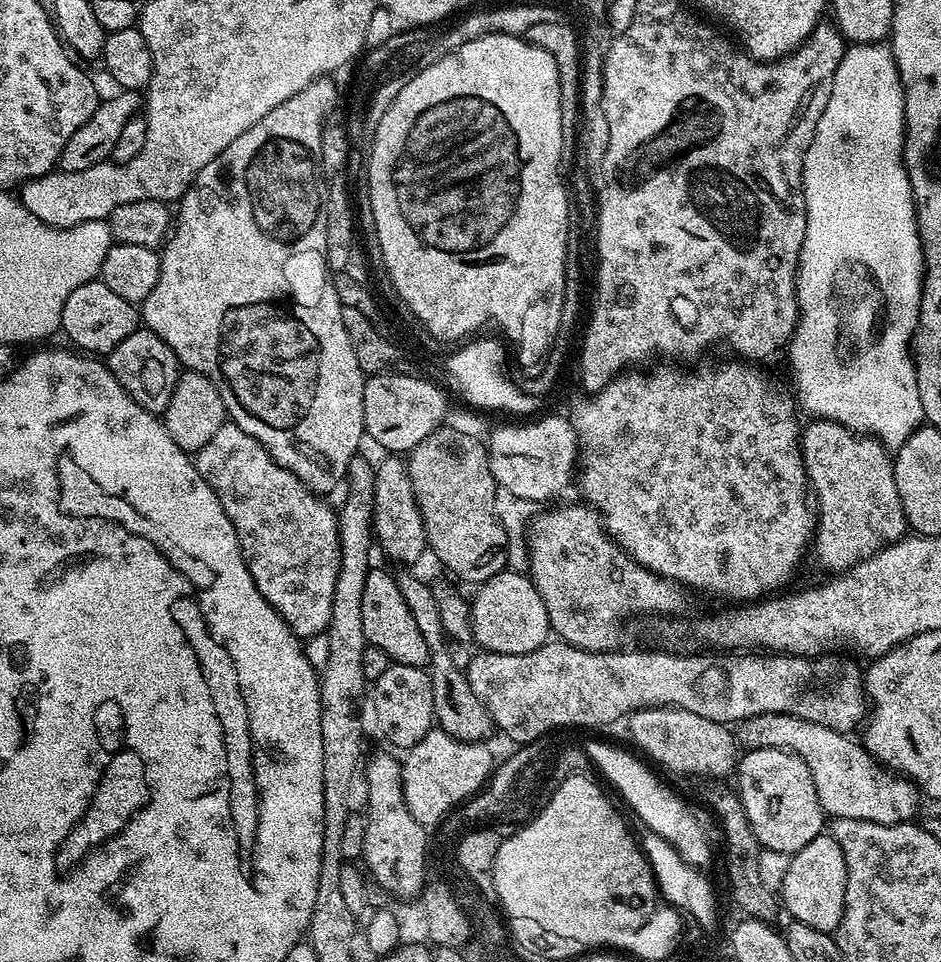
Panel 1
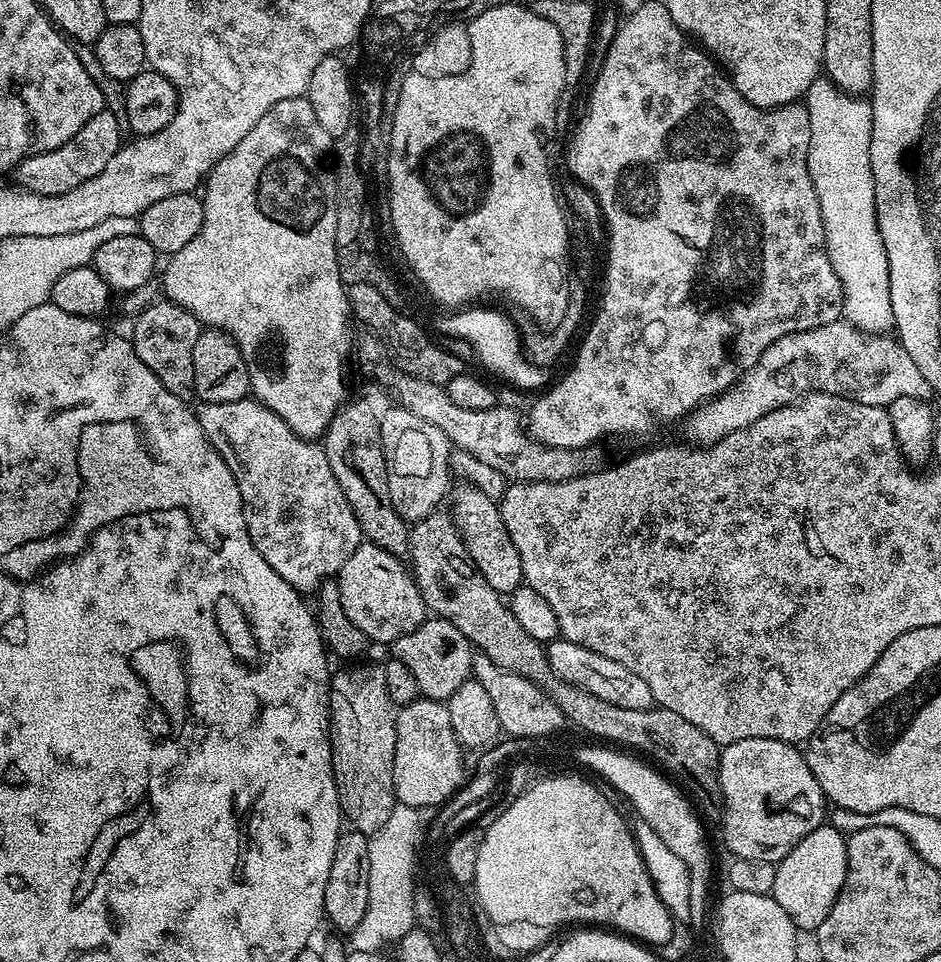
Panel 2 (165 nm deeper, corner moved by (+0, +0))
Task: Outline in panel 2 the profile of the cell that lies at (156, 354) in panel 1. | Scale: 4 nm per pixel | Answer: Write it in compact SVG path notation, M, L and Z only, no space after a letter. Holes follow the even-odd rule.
M167 298L157 299L135 317L136 325L130 331L130 339L138 358L154 370L158 382L170 390L170 394L181 398L193 395L194 382L194 346L198 342L202 325L196 315Z

